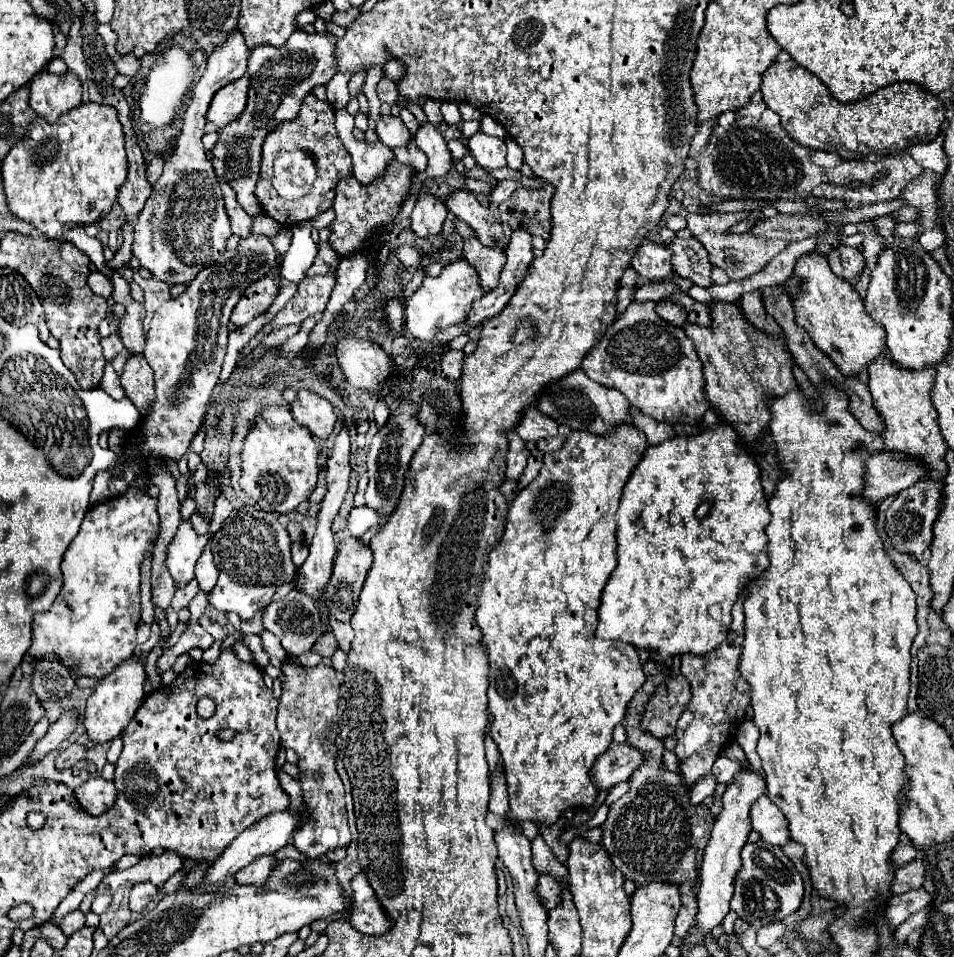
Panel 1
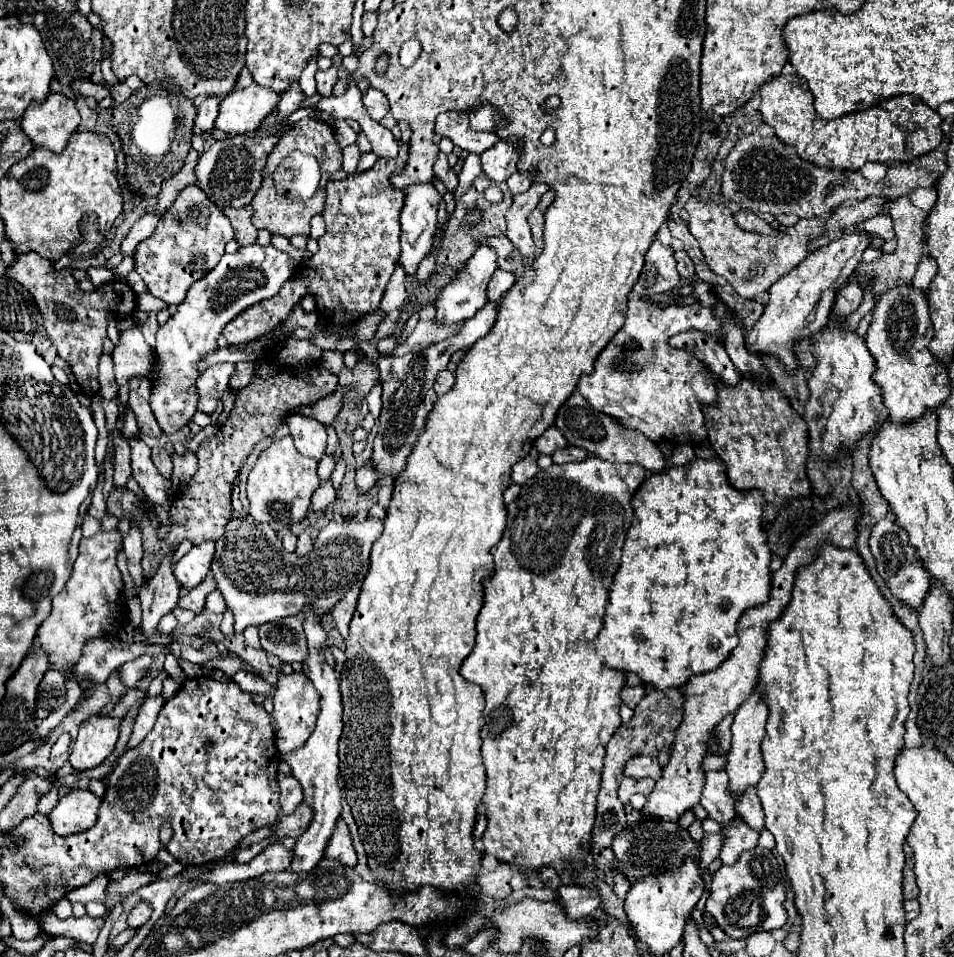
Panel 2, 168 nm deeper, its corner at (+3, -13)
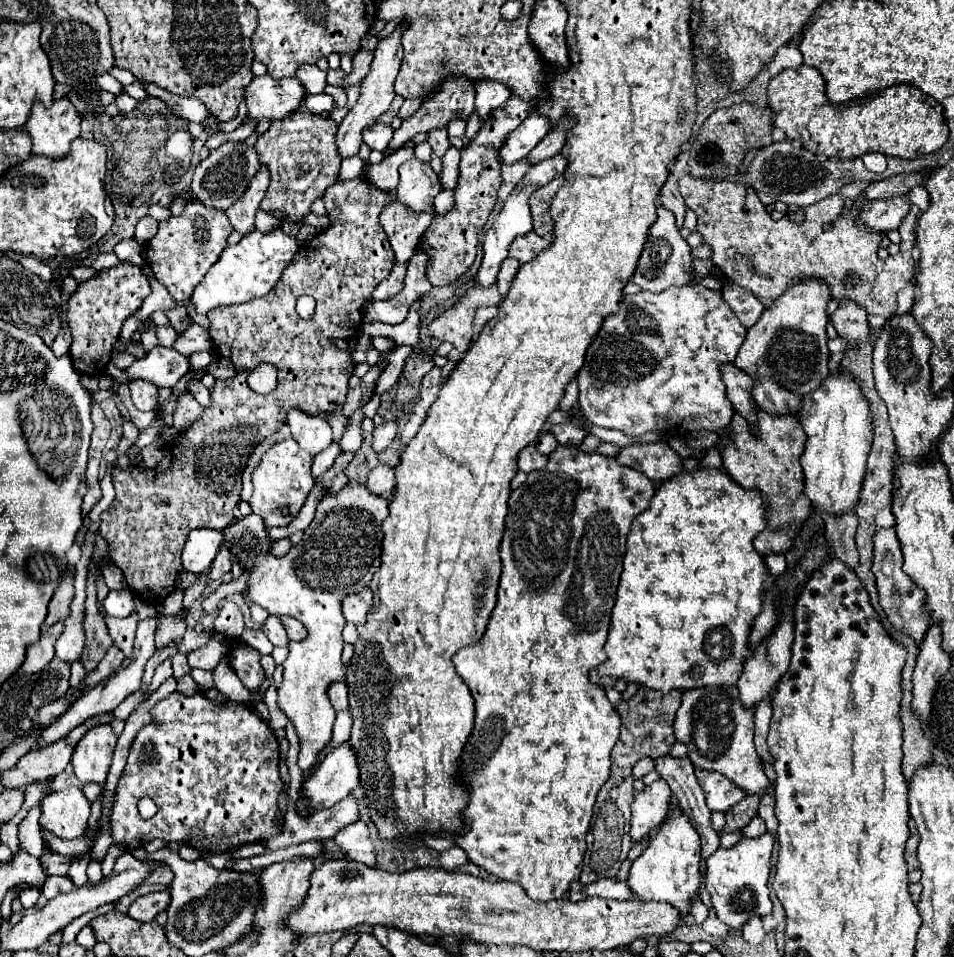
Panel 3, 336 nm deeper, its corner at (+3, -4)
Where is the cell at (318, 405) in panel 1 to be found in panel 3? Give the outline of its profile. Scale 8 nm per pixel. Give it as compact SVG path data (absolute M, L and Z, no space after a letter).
M290 409L288 425L298 445L306 449L312 457L332 443L332 429L322 415L308 415L300 409Z

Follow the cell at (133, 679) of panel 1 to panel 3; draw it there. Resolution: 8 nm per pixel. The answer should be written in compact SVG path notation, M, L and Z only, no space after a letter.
M98 725L80 739L72 755L72 767L82 783L94 781L102 785L106 781L116 739L110 725Z

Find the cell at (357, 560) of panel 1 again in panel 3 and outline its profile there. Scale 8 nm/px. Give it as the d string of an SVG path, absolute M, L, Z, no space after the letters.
M364 587L358 593L350 593L344 601L342 601L342 613L346 617L346 621L354 623L354 625L364 625L366 615L372 607L372 591L368 587Z

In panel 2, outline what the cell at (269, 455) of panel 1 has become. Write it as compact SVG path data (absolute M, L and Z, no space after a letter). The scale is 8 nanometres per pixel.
M290 436L272 442L258 458L256 466L248 476L248 500L250 500L250 516L256 522L270 524L276 532L298 524L310 506L310 496L318 488L320 478L316 474L318 462L312 458L304 458Z

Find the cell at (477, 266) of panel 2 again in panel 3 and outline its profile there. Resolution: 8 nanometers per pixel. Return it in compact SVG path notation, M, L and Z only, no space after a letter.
M526 187L526 189L514 189L508 195L502 211L496 217L496 229L488 229L484 237L482 243L484 257L472 281L474 287L492 287L492 283L496 283L500 261L508 257L508 245L514 241L514 237L532 231L532 219L528 207L528 197L532 191L534 187Z

